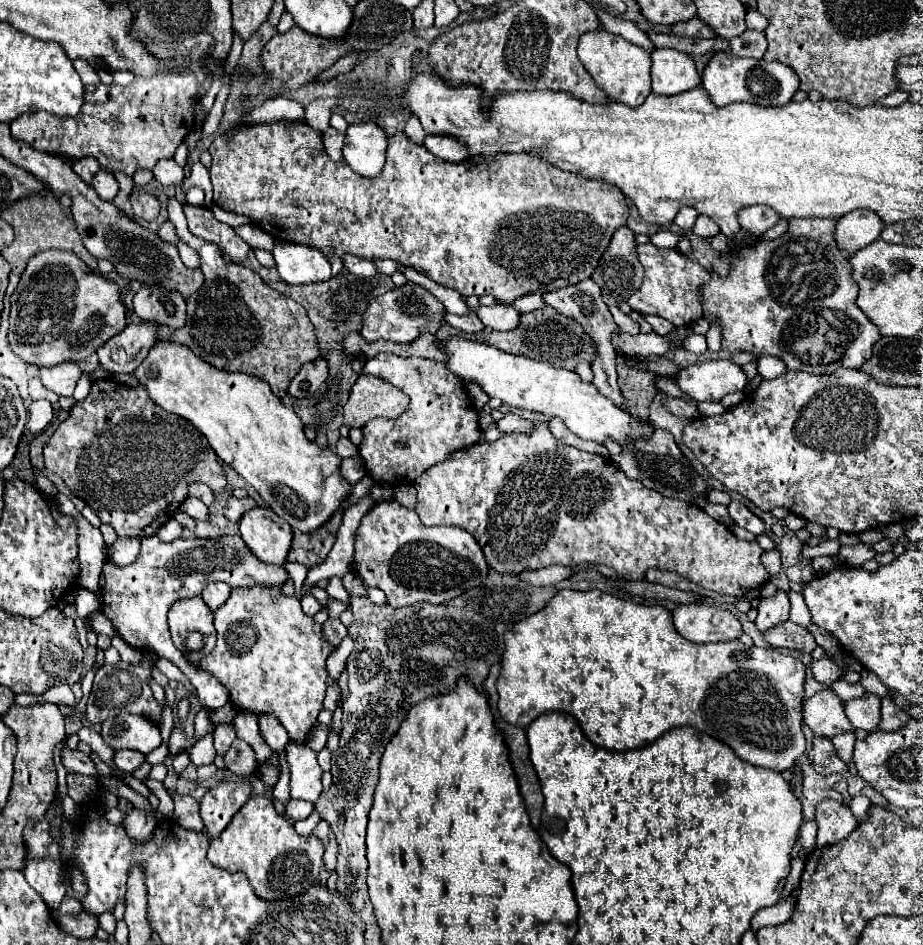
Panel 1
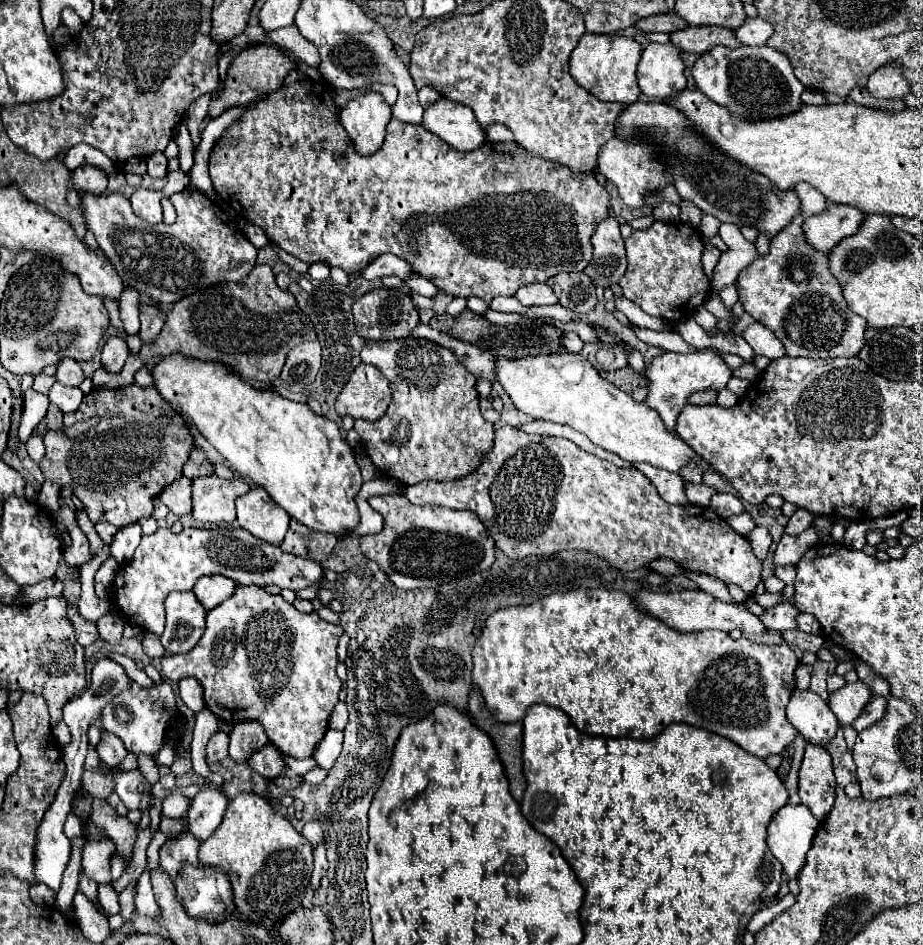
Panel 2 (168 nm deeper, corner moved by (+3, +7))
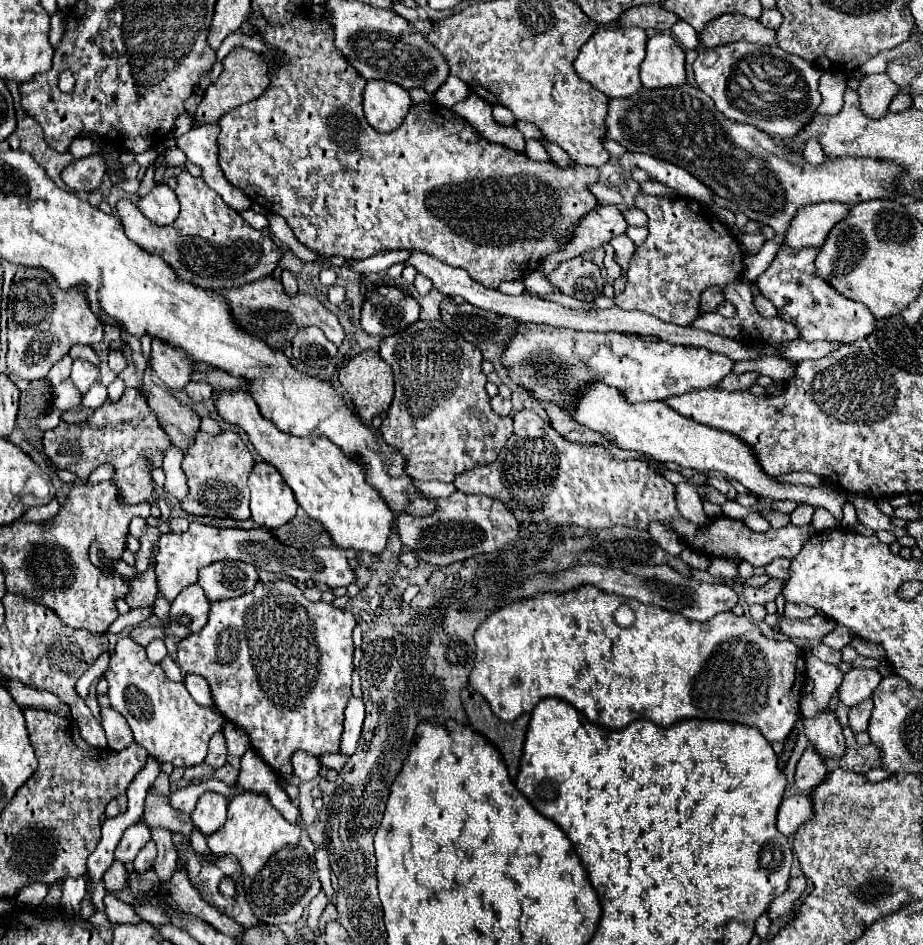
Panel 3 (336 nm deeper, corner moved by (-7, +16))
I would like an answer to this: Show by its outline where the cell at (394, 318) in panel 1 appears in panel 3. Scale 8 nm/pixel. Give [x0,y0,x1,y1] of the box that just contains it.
[361,286,421,336]

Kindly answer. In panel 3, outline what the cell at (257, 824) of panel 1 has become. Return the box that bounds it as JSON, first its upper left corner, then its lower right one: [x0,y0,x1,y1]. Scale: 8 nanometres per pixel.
[207,792,321,924]

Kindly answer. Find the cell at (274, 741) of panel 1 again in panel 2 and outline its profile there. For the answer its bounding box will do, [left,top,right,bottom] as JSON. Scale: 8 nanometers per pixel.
[229,721,267,763]

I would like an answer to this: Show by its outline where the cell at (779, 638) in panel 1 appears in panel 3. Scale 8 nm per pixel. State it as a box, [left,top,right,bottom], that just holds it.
[823,626,853,650]

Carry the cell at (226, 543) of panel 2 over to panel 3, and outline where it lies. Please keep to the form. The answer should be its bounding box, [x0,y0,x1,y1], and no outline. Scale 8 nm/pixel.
[157,524,355,602]

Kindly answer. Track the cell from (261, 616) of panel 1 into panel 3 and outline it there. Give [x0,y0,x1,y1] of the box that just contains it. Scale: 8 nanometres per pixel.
[177,580,357,774]

